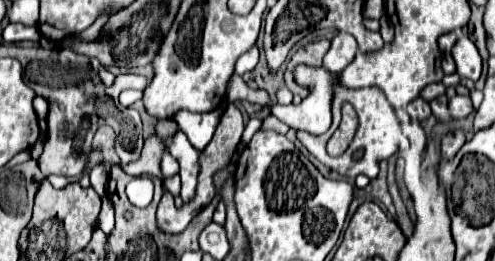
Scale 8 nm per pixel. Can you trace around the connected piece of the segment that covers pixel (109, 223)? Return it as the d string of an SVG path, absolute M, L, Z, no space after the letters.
M105 196L101 199L101 213L97 217L97 227L101 227L105 233L111 233L109 229L113 229L113 203L109 201L109 197Z

